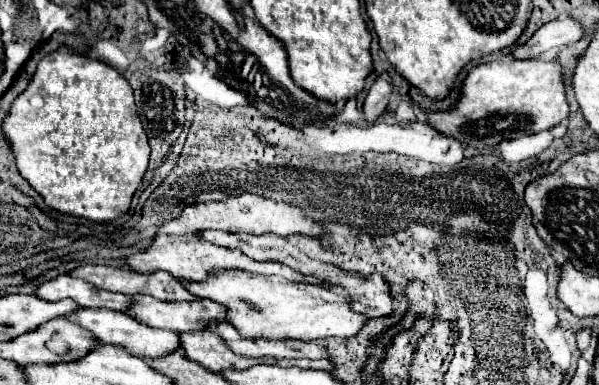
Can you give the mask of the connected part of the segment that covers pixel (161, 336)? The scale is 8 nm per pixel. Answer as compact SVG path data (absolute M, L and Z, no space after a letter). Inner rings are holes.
M80 310L80 314L72 314L70 318L72 322L76 322L78 326L84 326L88 332L96 334L98 340L102 340L104 344L114 344L124 348L128 354L138 356L138 358L162 358L172 354L174 350L180 348L180 334L172 332L172 330L158 330L158 328L150 328L142 322L138 322L136 318L132 318L130 314L120 314L116 310Z

